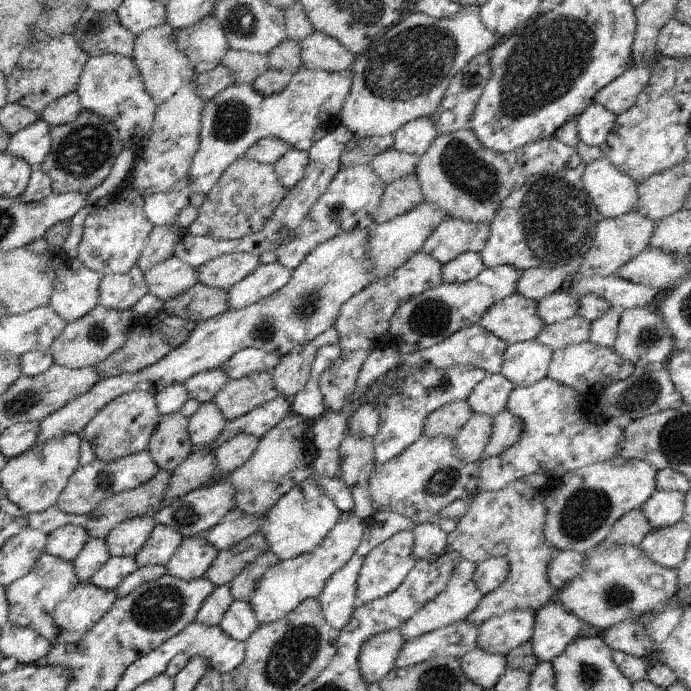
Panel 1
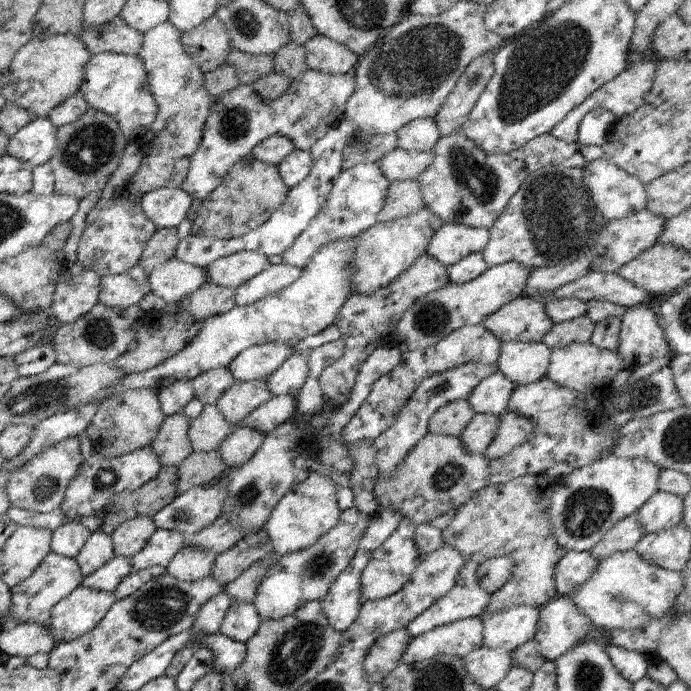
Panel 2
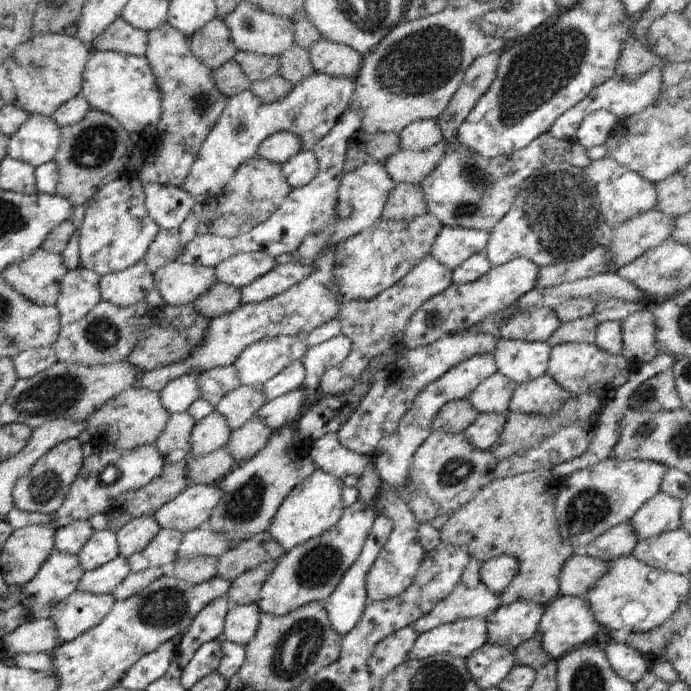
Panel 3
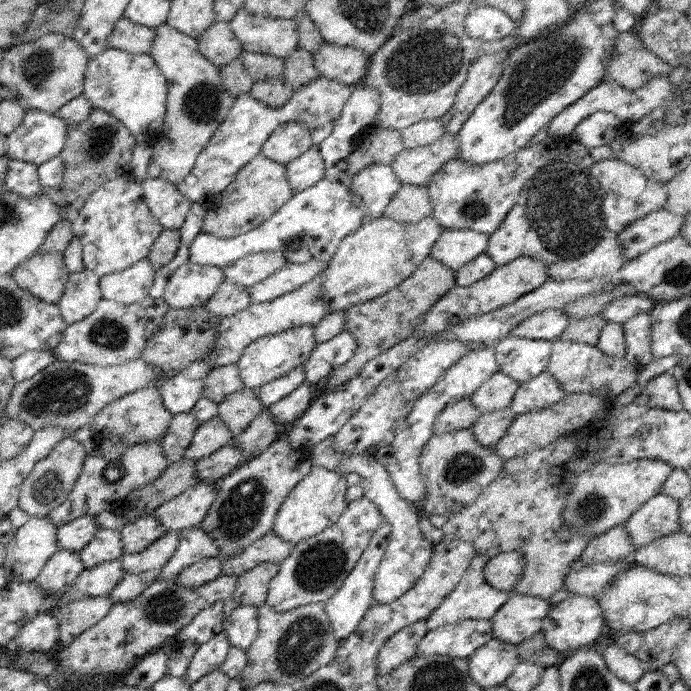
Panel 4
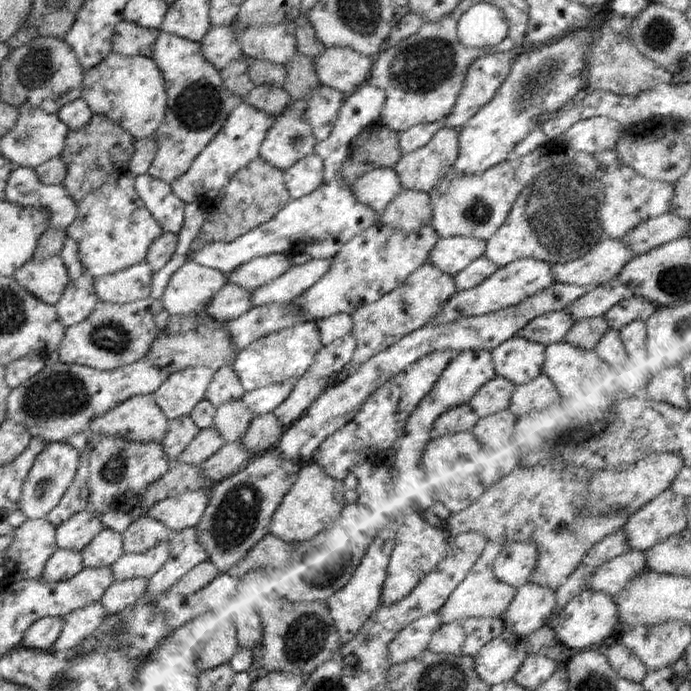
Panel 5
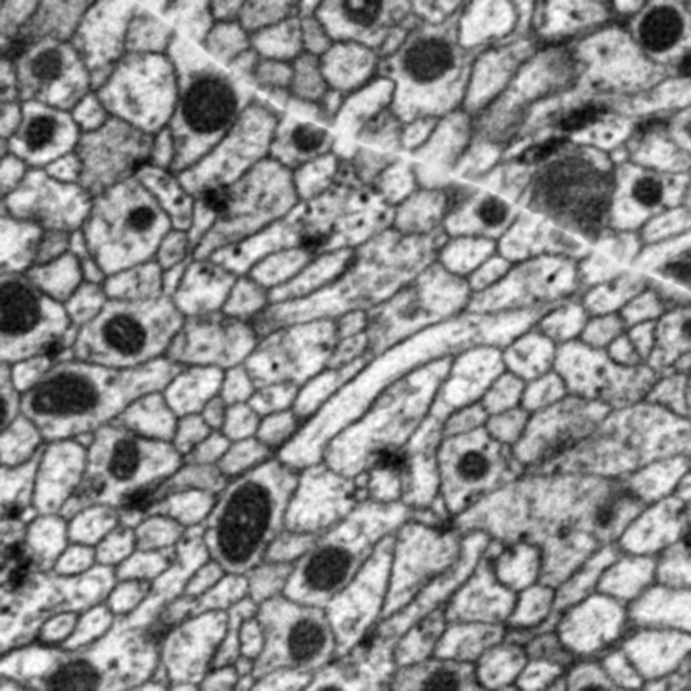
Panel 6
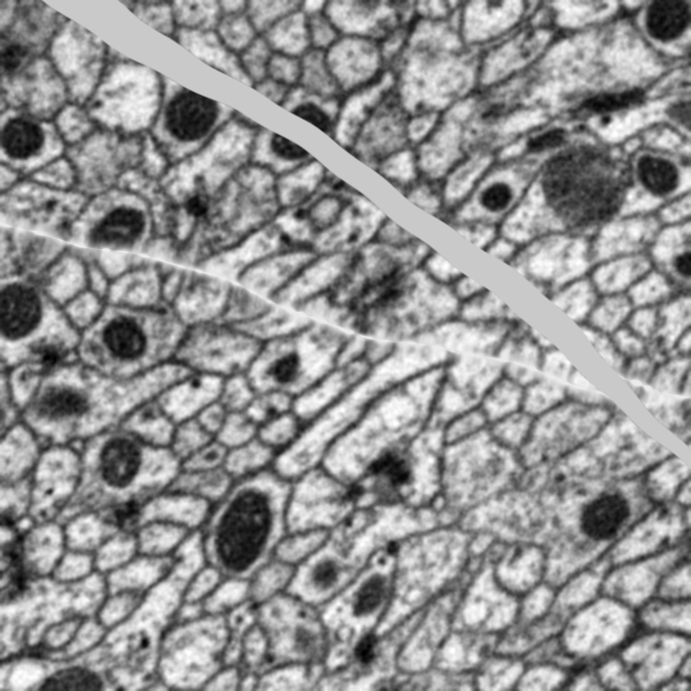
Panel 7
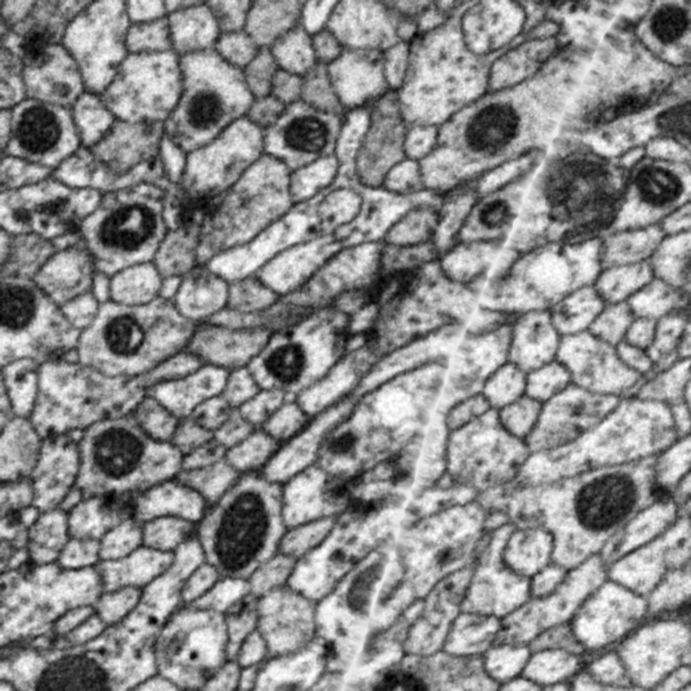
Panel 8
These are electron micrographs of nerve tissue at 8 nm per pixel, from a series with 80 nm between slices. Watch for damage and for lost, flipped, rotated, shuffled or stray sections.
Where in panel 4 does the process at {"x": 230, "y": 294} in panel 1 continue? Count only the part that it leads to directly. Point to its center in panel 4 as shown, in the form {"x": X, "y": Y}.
{"x": 292, "y": 277}

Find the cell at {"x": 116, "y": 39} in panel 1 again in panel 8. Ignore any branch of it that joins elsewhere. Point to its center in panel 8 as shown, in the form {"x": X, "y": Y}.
{"x": 140, "y": 37}

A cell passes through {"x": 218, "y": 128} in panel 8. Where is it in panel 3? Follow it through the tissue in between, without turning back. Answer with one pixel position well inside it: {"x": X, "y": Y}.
{"x": 191, "y": 104}

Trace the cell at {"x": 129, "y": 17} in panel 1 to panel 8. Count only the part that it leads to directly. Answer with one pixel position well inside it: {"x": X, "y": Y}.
{"x": 144, "y": 5}

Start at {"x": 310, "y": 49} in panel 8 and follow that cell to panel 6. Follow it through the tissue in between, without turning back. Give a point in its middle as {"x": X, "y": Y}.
{"x": 284, "y": 42}

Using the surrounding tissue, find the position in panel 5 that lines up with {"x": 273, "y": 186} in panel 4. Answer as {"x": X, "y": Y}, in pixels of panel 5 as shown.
{"x": 268, "y": 189}

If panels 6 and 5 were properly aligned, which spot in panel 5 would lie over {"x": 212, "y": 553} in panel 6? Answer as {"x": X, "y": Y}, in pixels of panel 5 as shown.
{"x": 204, "y": 554}

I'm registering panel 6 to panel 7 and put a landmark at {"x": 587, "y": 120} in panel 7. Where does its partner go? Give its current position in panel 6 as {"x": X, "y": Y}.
{"x": 582, "y": 130}

